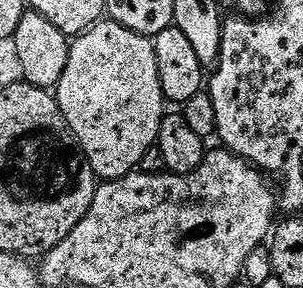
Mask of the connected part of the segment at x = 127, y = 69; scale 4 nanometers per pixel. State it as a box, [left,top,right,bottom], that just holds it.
[54,22,166,179]

